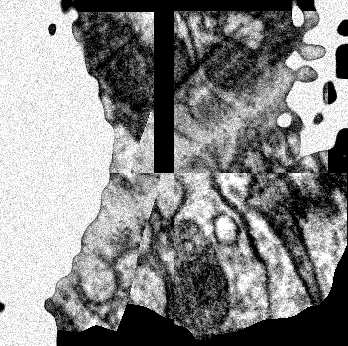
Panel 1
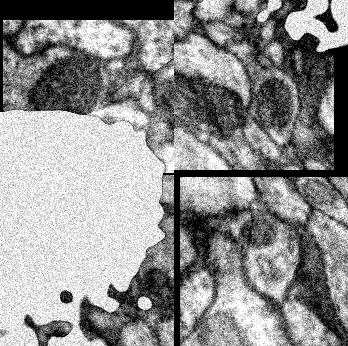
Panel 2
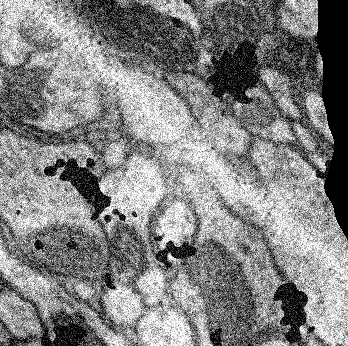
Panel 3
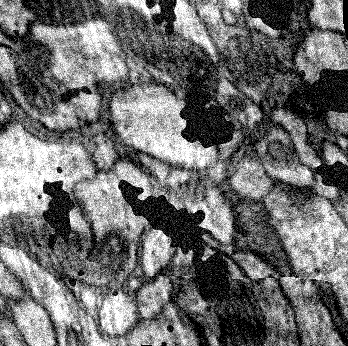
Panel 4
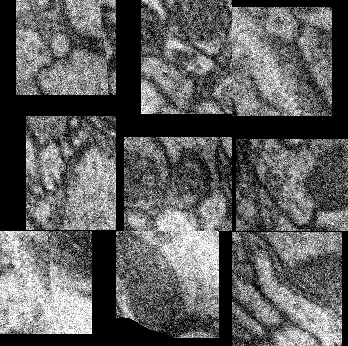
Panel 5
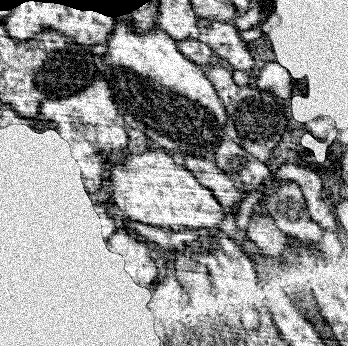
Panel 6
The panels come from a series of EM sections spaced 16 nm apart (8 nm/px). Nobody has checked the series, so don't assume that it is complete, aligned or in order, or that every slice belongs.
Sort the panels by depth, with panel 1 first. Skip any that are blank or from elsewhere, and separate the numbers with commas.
1, 6, 4, 5, 3, 2

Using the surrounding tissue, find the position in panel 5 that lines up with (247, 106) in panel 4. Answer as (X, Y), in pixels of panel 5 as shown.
(197, 58)

